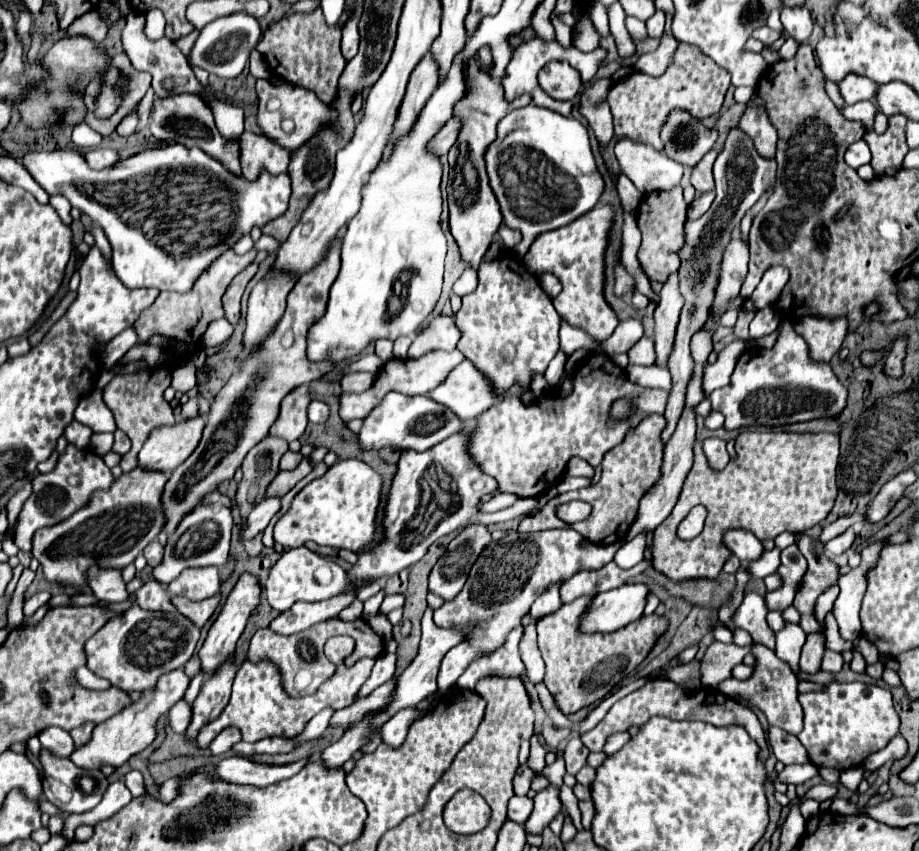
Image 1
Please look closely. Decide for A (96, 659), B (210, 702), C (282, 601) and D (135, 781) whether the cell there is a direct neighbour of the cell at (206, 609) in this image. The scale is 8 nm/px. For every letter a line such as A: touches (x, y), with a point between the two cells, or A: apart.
A: touches (189, 619)
B: apart
C: apart
D: apart

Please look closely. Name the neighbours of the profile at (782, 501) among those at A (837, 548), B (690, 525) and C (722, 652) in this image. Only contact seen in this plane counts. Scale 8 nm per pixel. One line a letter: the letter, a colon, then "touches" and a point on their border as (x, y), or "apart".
A: apart
B: touches (685, 516)
C: apart

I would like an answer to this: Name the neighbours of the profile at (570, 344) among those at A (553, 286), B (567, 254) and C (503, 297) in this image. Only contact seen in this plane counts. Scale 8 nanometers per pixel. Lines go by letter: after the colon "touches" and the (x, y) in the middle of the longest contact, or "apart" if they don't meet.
A: apart
B: touches (582, 330)
C: touches (559, 336)

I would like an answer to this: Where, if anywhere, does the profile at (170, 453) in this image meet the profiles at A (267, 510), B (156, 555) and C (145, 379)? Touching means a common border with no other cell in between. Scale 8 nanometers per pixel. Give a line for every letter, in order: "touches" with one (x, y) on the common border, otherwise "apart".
A: apart
B: apart
C: touches (147, 438)

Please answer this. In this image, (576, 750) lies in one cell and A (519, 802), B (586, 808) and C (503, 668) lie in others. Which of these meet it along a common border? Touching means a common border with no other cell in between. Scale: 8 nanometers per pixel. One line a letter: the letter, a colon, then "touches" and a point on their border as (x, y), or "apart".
A: apart
B: apart
C: apart

